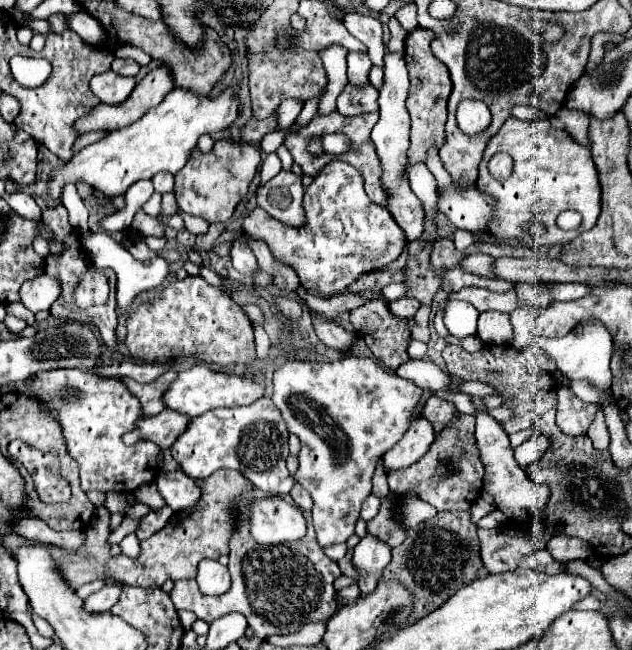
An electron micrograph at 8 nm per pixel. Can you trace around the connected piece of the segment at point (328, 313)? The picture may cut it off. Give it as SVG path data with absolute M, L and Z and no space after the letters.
M302 285L296 293L308 307L314 307L314 311L324 315L326 319L336 319L338 313L352 311L368 301L362 293L338 293L330 299L322 299L322 297L310 294Z

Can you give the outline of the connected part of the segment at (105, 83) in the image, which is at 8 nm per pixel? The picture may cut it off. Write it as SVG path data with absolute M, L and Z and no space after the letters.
M112 71L94 75L94 79L90 79L90 91L94 91L94 95L106 105L122 103L132 93L134 85L134 77L122 77Z

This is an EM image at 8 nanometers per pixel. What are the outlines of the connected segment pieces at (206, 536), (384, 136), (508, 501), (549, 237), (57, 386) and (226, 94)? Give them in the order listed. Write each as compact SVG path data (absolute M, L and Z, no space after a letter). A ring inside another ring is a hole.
M218 469L208 479L198 479L196 485L202 491L200 501L192 509L174 513L170 523L162 531L158 531L150 539L140 541L138 557L128 557L124 553L120 555L110 553L107 529L110 524L110 513L104 507L98 507L86 527L86 541L78 551L52 547L52 557L58 565L58 571L74 589L84 583L104 579L106 575L122 583L134 583L138 587L162 587L168 579L170 581L194 579L196 565L202 559L218 559L220 555L230 553L228 543L234 535L234 511L238 507L236 497L256 489L238 471L228 471L228 469Z
M386 53L384 55L384 83L382 89L378 93L378 105L380 105L380 119L372 129L372 141L376 145L376 153L380 157L384 175L382 175L382 185L388 193L388 211L392 213L394 221L402 227L402 231L406 233L408 241L418 239L422 235L422 219L424 219L424 211L422 205L418 201L418 197L412 193L408 179L404 177L406 171L406 149L410 145L408 141L408 129L410 129L410 117L406 111L406 97L410 91L410 81L408 81L408 71L406 71L406 63L404 63L404 55L402 53Z
M474 397L472 399L476 409L478 409L478 415L476 415L476 441L478 441L478 449L480 449L480 455L482 455L482 463L486 467L486 475L484 475L484 489L488 493L494 495L496 503L498 503L498 509L502 513L508 515L508 519L524 519L524 517L542 517L544 511L546 511L546 503L550 499L550 487L546 483L538 485L534 483L516 463L514 459L514 453L510 449L510 443L508 443L508 435L506 431L502 429L502 425L482 413L484 409L484 403Z
M510 117L506 119L506 123L500 127L500 131L490 139L486 151L484 151L484 157L482 157L482 163L478 167L478 187L480 191L486 191L486 195L490 195L494 199L494 223L490 223L490 235L498 237L498 239L516 239L518 243L522 245L528 245L528 247L534 247L534 239L528 237L524 231L522 231L522 223L524 221L542 221L544 227L546 227L546 233L538 239L536 245L546 245L546 247L554 247L554 245L564 245L564 243L570 243L574 241L580 233L592 229L596 225L596 219L600 215L600 183L598 183L598 173L596 173L596 165L592 161L592 155L590 155L590 149L578 141L574 141L566 131L562 129L552 129L548 121L520 121L516 117ZM494 153L508 153L512 159L514 159L514 171L512 175L504 181L504 183L498 183L492 179L492 175L488 173L486 165L490 161L490 157ZM564 209L576 209L582 213L582 225L580 229L574 229L574 231L562 231L558 225L556 225L556 217L560 211Z
M54 369L46 373L38 373L34 381L20 381L20 383L10 383L4 385L2 391L18 391L18 393L28 393L36 395L42 399L44 405L48 405L58 423L62 425L62 433L68 441L68 453L78 461L80 465L80 483L84 491L118 491L118 493L132 493L144 483L154 481L158 473L158 453L160 447L156 443L138 441L136 445L124 445L122 435L128 431L134 431L134 423L142 417L142 405L138 403L138 397L130 395L128 387L120 379L100 379L96 373L90 371L80 371L80 369Z
M234 85L226 87L216 97L174 89L170 95L166 95L162 105L150 109L142 119L138 119L130 127L106 133L106 137L98 143L92 143L78 151L70 163L52 171L48 195L52 199L58 199L62 195L64 183L84 181L92 185L102 197L110 197L126 193L126 189L140 179L152 179L158 171L178 173L178 169L184 167L190 159L190 151L194 151L194 147L198 145L200 135L220 133L234 123L234 119L240 115L238 103L240 97Z

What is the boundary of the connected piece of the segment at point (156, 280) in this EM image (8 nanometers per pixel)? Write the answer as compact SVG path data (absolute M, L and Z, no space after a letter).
M88 233L84 237L84 241L82 241L82 247L88 253L88 257L90 257L90 261L94 263L96 269L110 267L116 273L116 279L118 279L118 285L116 285L116 307L120 311L128 311L130 303L140 293L160 287L170 275L170 265L162 257L154 257L154 259L148 259L148 261L138 261L118 241L114 241L108 233Z

